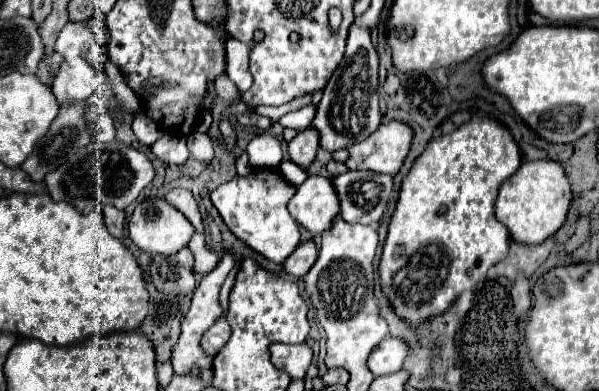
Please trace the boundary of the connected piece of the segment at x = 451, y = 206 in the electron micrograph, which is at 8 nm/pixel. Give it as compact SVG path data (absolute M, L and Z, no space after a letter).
M475 116L469 124L457 128L453 134L431 140L411 166L409 174L403 178L379 262L379 278L381 290L391 302L395 314L405 320L411 330L419 330L433 316L443 314L463 290L469 290L477 282L485 280L487 270L507 258L509 232L495 218L493 204L499 184L515 174L519 166L521 152L511 134L489 118Z

